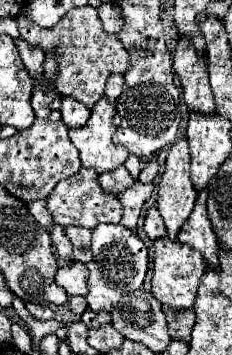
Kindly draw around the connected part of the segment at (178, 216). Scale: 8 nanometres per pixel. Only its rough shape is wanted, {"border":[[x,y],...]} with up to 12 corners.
{"border":[[189,145],[167,153],[157,209],[171,239],[195,205]]}

